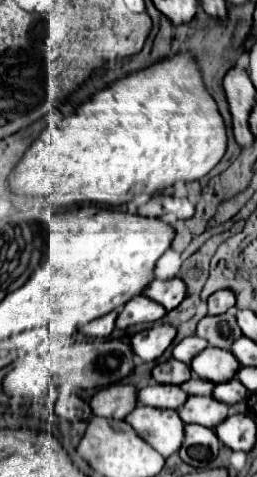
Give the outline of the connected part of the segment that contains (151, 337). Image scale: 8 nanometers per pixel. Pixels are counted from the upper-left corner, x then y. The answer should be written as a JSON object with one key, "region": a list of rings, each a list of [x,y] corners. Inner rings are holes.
{"region":[[[155,325],[151,329],[143,329],[131,337],[131,349],[143,363],[155,361],[171,345],[175,333],[177,329],[171,325]]]}

